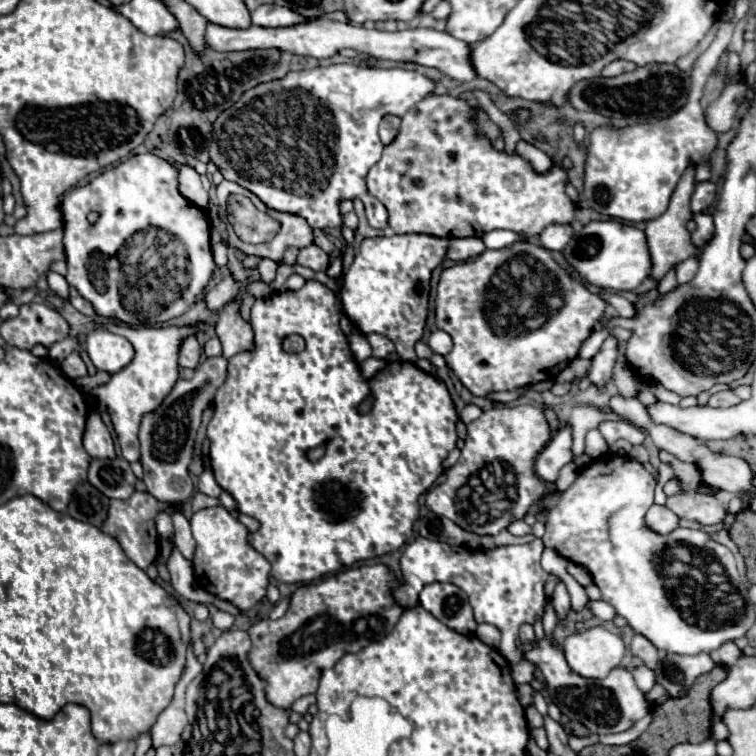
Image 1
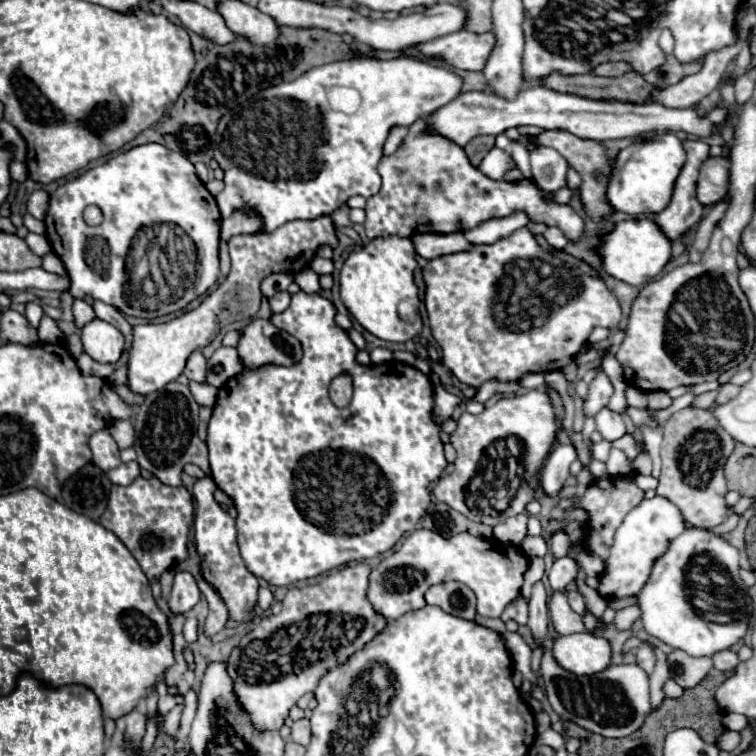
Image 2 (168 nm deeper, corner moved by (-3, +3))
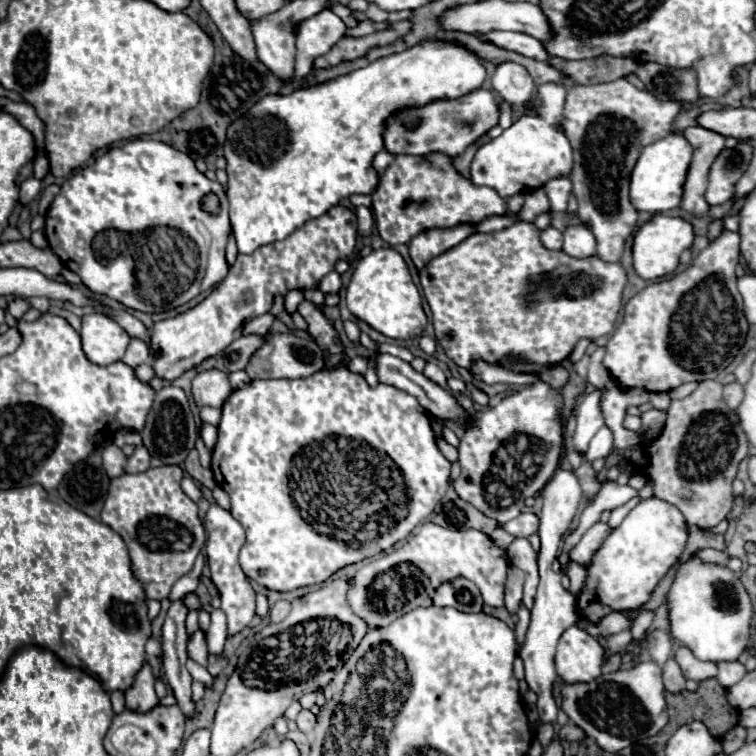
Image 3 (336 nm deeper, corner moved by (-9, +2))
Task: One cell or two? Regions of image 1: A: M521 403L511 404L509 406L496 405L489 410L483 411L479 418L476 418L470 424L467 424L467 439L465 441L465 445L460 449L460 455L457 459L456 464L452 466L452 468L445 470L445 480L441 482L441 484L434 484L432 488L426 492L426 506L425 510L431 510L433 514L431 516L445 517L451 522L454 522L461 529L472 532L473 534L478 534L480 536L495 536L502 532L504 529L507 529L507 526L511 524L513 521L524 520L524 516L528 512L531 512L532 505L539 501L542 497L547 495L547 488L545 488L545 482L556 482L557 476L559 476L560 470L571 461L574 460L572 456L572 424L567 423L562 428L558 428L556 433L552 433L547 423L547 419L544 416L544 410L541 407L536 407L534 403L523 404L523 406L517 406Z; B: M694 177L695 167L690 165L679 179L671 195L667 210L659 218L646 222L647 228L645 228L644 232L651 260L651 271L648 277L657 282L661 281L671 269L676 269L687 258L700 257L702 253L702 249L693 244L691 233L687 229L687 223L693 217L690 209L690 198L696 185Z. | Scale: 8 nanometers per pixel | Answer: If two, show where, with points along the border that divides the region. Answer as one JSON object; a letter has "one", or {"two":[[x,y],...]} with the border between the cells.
{"A":{"two":[[553,434],[536,456],[534,462],[534,471],[546,481]]},"B":"one"}

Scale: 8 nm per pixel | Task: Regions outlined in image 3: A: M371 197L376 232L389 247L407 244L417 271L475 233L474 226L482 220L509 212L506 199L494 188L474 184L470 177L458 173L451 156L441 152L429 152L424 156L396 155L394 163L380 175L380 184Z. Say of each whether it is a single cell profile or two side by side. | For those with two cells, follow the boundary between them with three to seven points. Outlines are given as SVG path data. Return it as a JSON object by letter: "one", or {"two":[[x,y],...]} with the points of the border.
{"A":{"two":[[473,226],[470,223],[460,223],[452,227],[431,227],[420,231],[408,245]]}}

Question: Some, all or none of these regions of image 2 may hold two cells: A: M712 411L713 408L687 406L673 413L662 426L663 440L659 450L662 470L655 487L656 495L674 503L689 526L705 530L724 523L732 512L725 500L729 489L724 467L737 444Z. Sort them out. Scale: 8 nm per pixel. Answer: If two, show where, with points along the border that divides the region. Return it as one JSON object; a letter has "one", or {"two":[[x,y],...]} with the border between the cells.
{"A":"one"}

